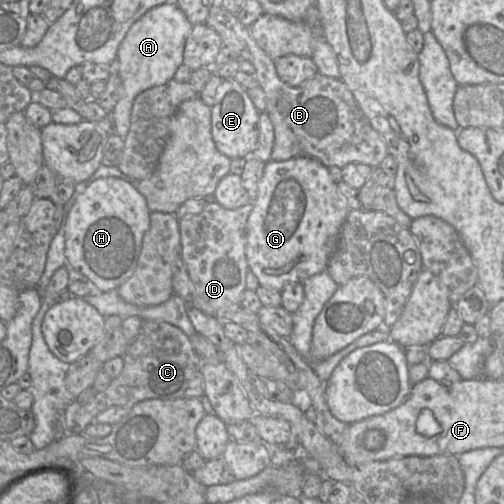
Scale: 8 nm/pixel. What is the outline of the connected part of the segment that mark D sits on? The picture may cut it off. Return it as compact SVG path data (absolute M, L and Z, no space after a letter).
M210 201L203 211L179 221L181 236L180 256L193 283L190 306L221 321L230 307L241 305L249 271L246 259L247 220L253 204L230 210Z

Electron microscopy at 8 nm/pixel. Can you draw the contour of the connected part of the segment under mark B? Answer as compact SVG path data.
M219 1L211 7L205 24L219 34L224 46L236 51L240 59L250 61L256 69L256 79L266 96L266 112L274 127L271 161L310 157L327 168L343 168L350 163L378 168L389 154L384 140L372 128L352 92L341 79L318 73L299 87L287 85L279 78L275 61L252 38L250 29Z

